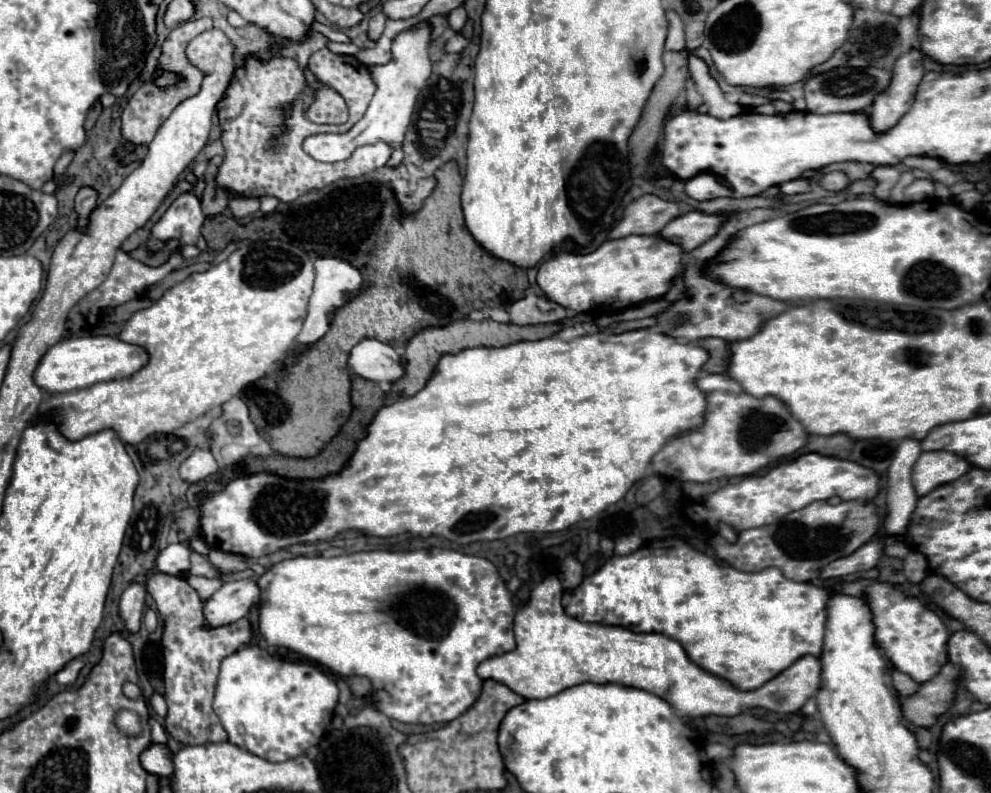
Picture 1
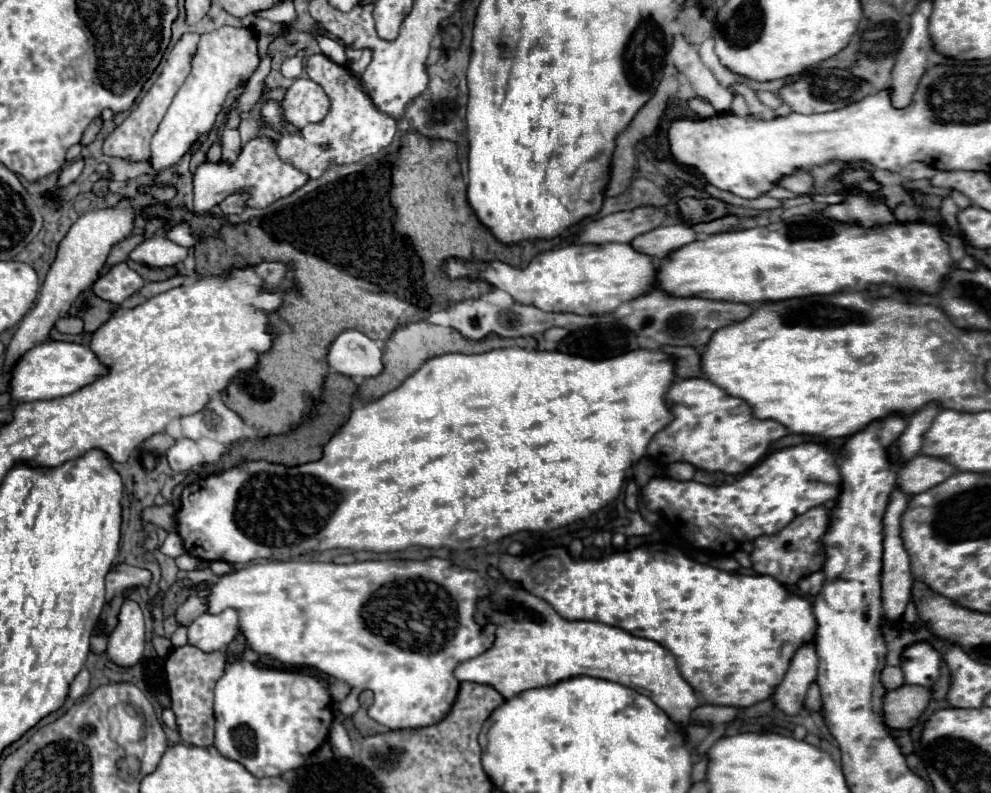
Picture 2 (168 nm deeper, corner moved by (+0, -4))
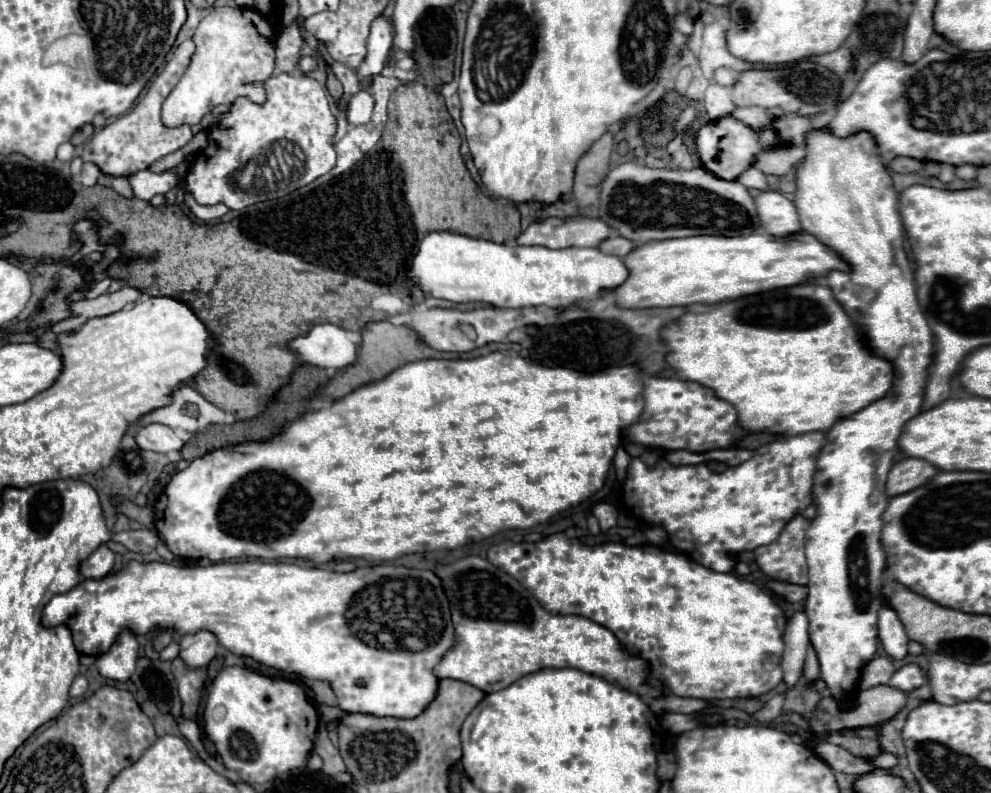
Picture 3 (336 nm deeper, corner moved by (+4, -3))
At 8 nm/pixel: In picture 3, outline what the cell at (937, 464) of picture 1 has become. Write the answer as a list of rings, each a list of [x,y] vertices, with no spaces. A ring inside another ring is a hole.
[[[905,457],[899,463],[893,465],[887,479],[887,495],[903,495],[905,491],[913,491],[921,485],[925,485],[929,479],[937,475],[937,469],[931,463],[925,463],[923,459]]]

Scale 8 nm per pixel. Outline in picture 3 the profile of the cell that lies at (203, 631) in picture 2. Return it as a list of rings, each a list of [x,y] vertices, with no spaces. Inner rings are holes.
[[[197,631],[193,635],[181,635],[179,645],[181,645],[179,655],[185,661],[185,665],[191,669],[207,667],[219,649],[217,637],[211,631]]]

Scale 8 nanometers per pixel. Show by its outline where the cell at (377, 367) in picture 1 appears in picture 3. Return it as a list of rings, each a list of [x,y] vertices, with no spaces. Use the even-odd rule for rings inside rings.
[[[315,325],[305,337],[297,337],[289,343],[299,357],[315,367],[345,369],[357,361],[357,335],[337,325]]]

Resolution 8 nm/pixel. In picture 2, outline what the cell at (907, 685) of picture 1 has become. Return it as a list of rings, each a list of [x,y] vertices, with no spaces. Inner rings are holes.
[[[885,666],[881,672],[881,684],[885,686],[885,690],[893,690],[903,686],[903,672],[899,666]]]

